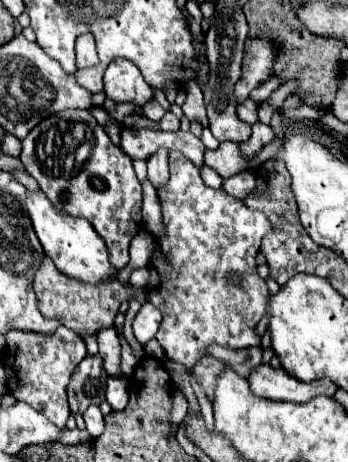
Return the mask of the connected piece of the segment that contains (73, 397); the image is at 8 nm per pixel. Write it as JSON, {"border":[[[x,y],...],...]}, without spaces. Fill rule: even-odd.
{"border":[[[86,356],[74,374],[70,376],[70,384],[66,386],[68,404],[72,414],[82,414],[90,404],[100,404],[100,388],[106,384],[106,372],[102,368],[102,358]]]}

